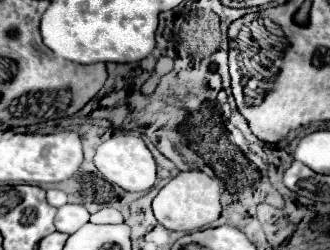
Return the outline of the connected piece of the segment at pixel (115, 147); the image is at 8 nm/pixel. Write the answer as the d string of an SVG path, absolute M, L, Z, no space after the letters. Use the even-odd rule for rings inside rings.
M116 132L110 140L106 140L98 146L96 156L94 156L94 164L102 172L104 180L118 184L120 188L124 188L128 192L146 192L156 182L154 158L152 158L150 150L146 148L146 144L142 142L142 138L138 138L138 136Z

